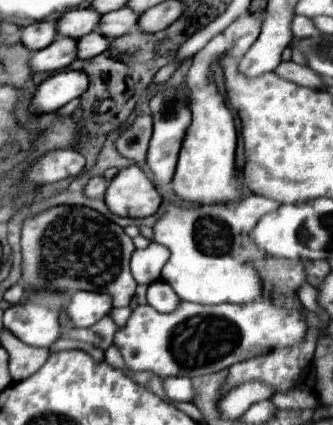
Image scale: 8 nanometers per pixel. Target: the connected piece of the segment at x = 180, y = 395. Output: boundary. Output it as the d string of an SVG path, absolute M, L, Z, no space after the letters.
M167 377L163 379L163 389L171 401L191 401L193 395L191 379L187 377Z

